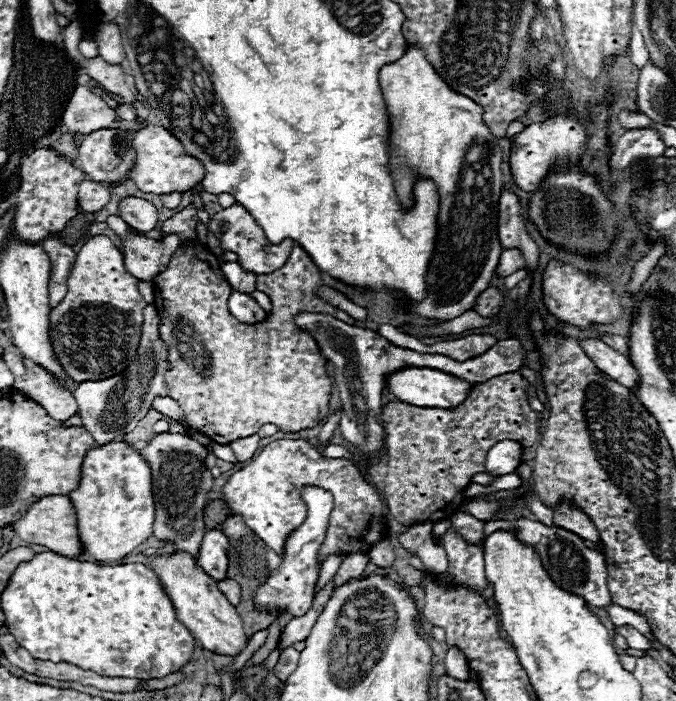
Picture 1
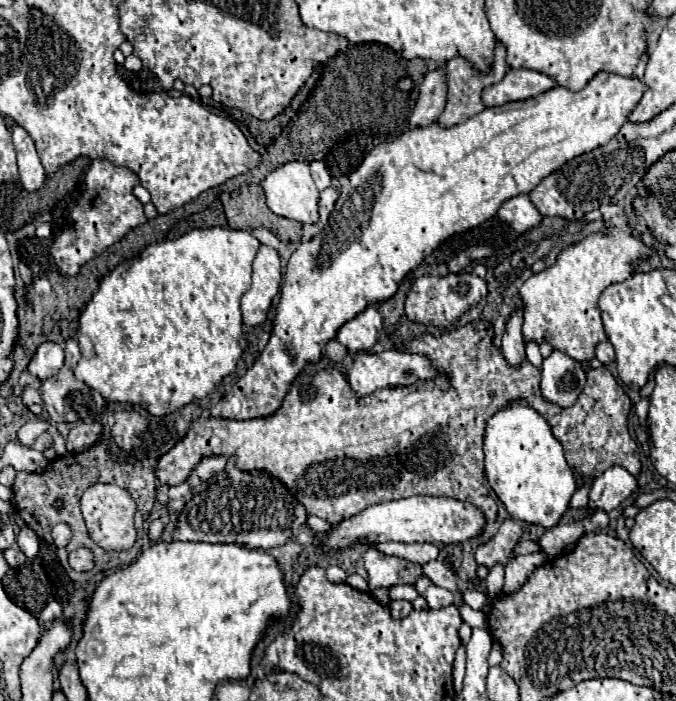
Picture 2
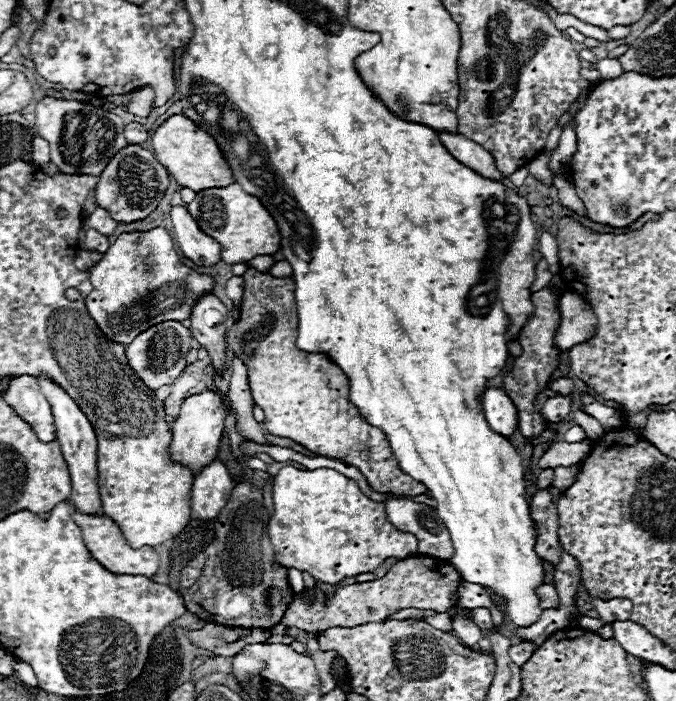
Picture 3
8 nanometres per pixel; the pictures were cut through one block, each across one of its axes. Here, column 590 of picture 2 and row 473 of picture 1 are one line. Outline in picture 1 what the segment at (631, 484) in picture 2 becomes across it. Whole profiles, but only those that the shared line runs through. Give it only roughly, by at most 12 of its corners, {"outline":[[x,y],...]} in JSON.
{"outline":[[502,440],[488,450],[484,472],[504,476],[522,464],[522,446]]}

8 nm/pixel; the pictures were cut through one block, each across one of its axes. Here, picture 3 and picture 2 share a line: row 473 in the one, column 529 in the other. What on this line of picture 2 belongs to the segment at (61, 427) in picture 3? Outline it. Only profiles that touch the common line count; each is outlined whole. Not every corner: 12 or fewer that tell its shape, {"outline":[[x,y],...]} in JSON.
{"outline":[[508,70],[482,92],[502,106],[548,92],[556,82],[536,70]]}

